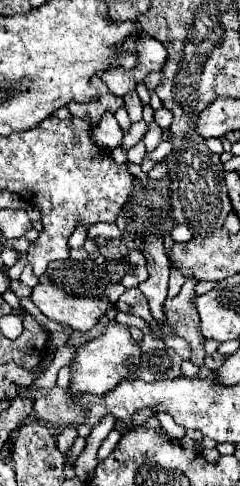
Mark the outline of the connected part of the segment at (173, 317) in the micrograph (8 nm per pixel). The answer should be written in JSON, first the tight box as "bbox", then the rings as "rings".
{"bbox":[165,278,207,366],"rings":[[[185,278],[181,294],[175,300],[165,300],[165,314],[167,326],[173,328],[177,336],[183,336],[191,344],[191,362],[203,366],[207,338],[203,338],[199,332],[199,314],[195,312],[193,306],[193,300],[197,298],[195,286],[197,280]]]}

